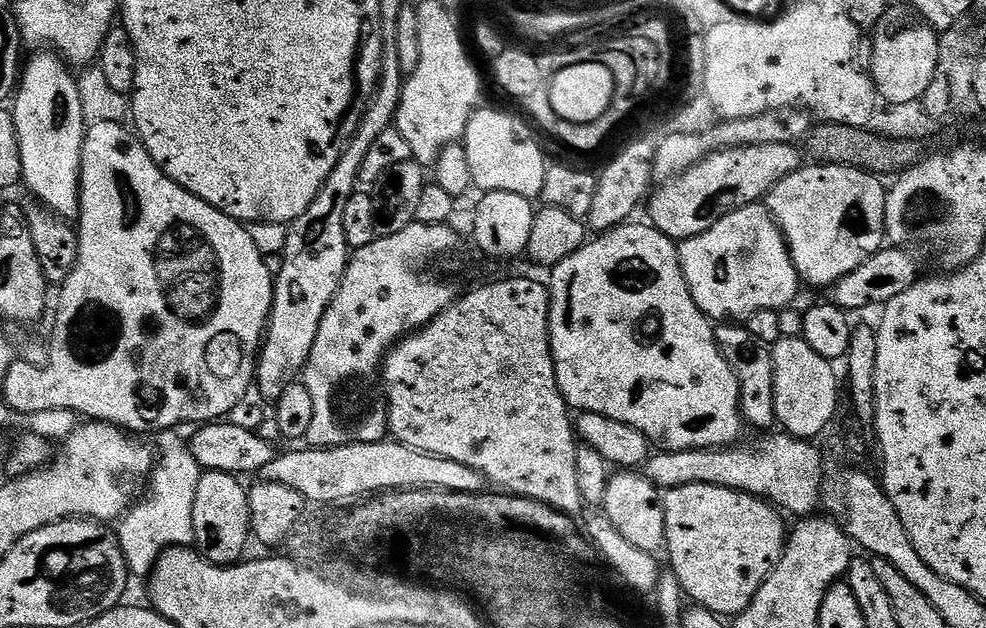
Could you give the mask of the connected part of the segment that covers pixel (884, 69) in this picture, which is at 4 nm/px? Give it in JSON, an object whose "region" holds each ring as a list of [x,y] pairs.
{"region":[[[889,6],[870,32],[872,35],[870,79],[876,85],[879,99],[888,106],[921,101],[926,94],[927,86],[934,79],[935,66],[938,64],[937,29],[905,8]]]}

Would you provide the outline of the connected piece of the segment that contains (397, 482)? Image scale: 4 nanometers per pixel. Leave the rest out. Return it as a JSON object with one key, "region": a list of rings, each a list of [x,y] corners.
{"region":[[[392,438],[337,448],[300,447],[304,448],[297,452],[281,451],[264,467],[262,476],[270,483],[288,486],[311,503],[313,500],[316,504],[332,506],[387,488],[445,488],[459,492],[483,492],[486,488],[484,475],[478,470],[470,470],[470,466],[462,466],[462,462],[450,462],[420,452]]]}

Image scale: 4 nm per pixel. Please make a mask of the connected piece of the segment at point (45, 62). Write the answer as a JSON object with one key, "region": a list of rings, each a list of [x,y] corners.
{"region":[[[40,50],[33,56],[36,57],[29,64],[27,61],[23,65],[22,75],[14,93],[16,105],[11,105],[10,108],[22,162],[20,171],[22,184],[23,187],[28,187],[32,191],[29,193],[42,201],[50,211],[61,216],[63,220],[72,222],[80,215],[80,163],[86,131],[77,77],[70,71],[69,65],[51,50]]]}

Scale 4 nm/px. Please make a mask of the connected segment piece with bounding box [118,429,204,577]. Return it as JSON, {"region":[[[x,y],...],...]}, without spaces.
{"region":[[[165,429],[161,433],[160,438],[162,438],[162,441],[158,444],[160,452],[157,446],[156,475],[158,474],[158,479],[155,480],[152,486],[152,493],[141,504],[133,503],[123,513],[122,519],[118,524],[120,549],[124,555],[124,561],[128,563],[128,571],[133,577],[147,577],[152,569],[155,568],[157,558],[166,549],[183,548],[186,542],[194,541],[194,494],[198,494],[198,482],[201,481],[204,470],[194,458],[187,439],[185,437],[183,439],[180,434],[177,429]]]}

